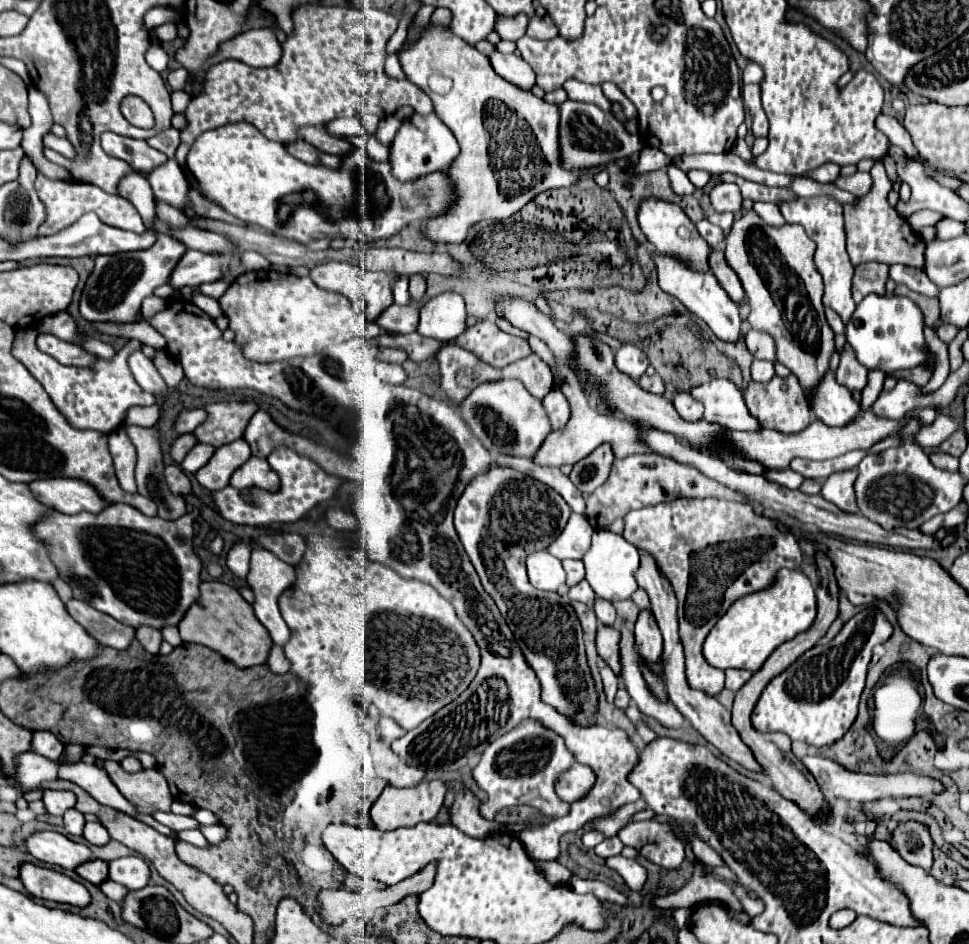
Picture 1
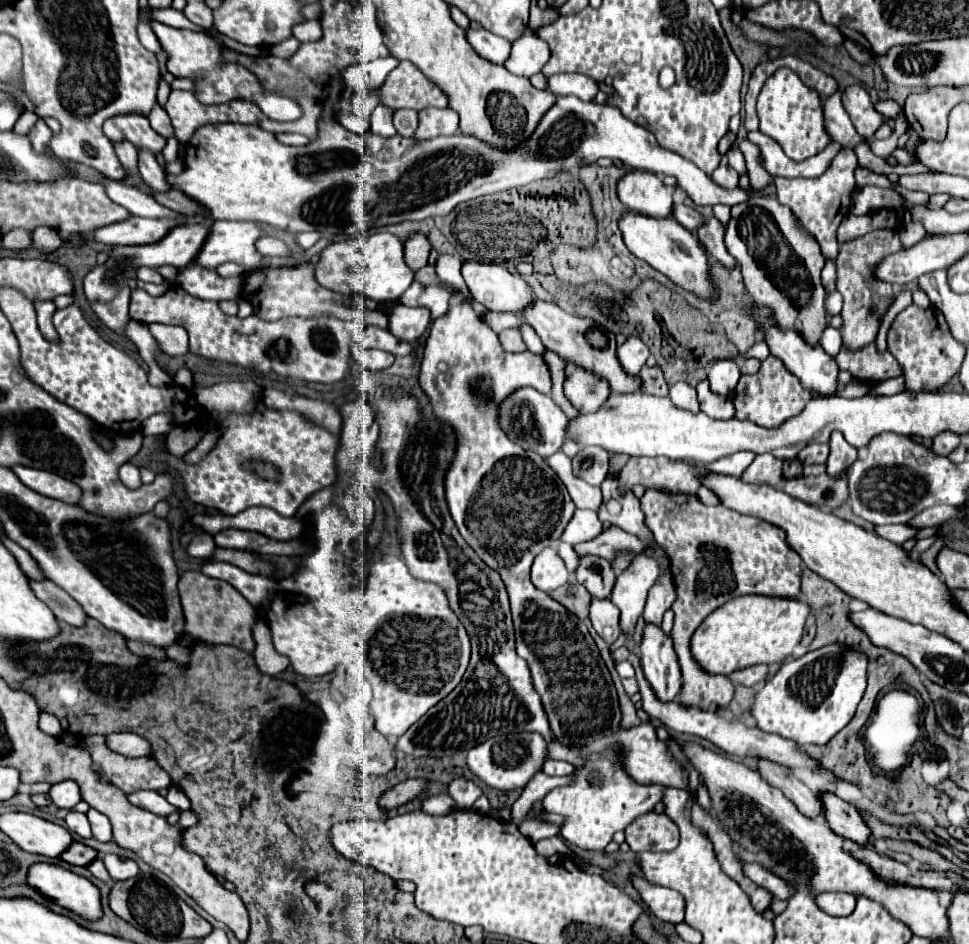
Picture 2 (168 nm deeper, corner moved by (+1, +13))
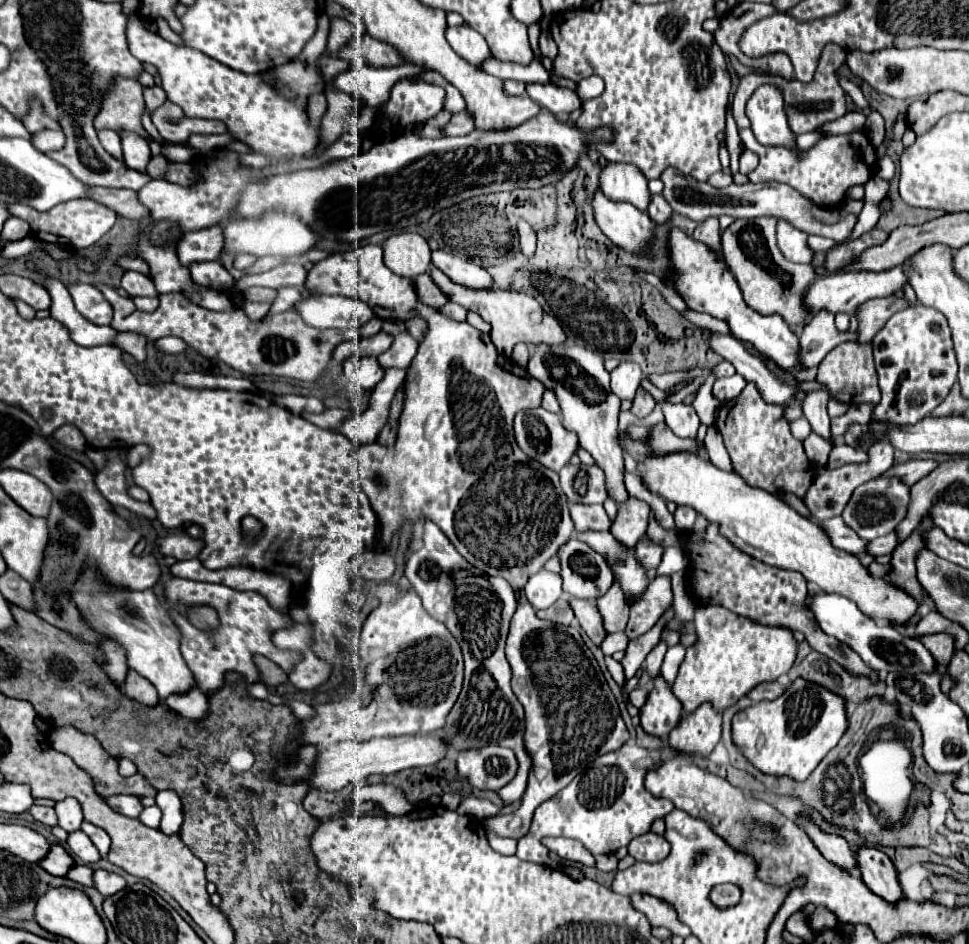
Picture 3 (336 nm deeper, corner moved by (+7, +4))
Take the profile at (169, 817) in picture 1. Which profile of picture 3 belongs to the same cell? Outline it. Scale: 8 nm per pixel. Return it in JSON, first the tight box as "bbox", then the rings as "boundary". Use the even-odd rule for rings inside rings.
{"bbox":[105,795,143,817],"boundary":[[[111,795],[111,797],[105,799],[105,803],[113,811],[117,811],[121,815],[127,815],[127,817],[137,817],[143,811],[139,799],[133,797],[133,795]]]}

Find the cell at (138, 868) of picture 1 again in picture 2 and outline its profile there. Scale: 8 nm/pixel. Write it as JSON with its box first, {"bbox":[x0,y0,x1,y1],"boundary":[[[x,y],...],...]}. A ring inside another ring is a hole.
{"bbox":[101,854,139,880],"boundary":[[[105,854],[101,860],[105,862],[105,868],[113,880],[129,880],[139,874],[139,866],[131,858],[123,858],[117,854]]]}

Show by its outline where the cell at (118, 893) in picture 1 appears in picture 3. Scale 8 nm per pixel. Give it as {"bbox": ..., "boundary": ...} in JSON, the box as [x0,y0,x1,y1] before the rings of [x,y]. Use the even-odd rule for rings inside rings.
{"bbox":[67,865,93,885],"boundary":[[[75,865],[67,871],[67,879],[79,885],[93,885],[93,871],[87,865]]]}

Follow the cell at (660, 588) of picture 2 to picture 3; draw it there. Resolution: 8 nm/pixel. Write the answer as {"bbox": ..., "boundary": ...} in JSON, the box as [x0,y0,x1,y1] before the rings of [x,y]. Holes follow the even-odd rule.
{"bbox":[645,643,667,679],"boundary":[[[659,643],[645,659],[645,669],[649,673],[651,679],[655,679],[657,675],[661,675],[661,663],[663,663],[663,657],[665,657],[665,651],[667,651],[667,643]]]}

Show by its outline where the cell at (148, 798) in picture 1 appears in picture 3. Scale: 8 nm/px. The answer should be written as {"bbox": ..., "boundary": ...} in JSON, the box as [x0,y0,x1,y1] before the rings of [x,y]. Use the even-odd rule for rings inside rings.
{"bbox":[49,725,157,797],"boundary":[[[73,725],[51,727],[49,729],[49,743],[51,743],[51,747],[55,751],[61,751],[61,753],[69,755],[79,769],[83,769],[85,773],[91,775],[93,785],[95,785],[95,791],[101,797],[119,795],[119,793],[123,793],[123,795],[135,795],[135,797],[155,797],[157,795],[157,789],[151,787],[143,775],[135,773],[131,777],[121,777],[119,771],[117,771],[117,759],[111,757],[109,753],[105,753],[103,747],[101,747],[101,743],[93,735],[85,735],[85,733],[77,731]]]}

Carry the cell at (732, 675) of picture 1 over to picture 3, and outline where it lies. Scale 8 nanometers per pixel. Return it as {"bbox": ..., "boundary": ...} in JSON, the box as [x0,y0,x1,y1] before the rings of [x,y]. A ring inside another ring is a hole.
{"bbox":[749,681,787,703],"boundary":[[[777,681],[773,683],[761,683],[761,687],[755,687],[751,693],[749,693],[749,699],[753,703],[759,703],[759,701],[773,701],[777,697],[781,697],[787,689],[783,685],[779,685]]]}

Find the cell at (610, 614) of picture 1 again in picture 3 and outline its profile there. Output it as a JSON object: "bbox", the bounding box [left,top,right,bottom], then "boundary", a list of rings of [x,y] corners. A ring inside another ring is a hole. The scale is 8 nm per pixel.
{"bbox":[557,535,613,599],"boundary":[[[575,535],[559,547],[557,557],[561,561],[563,591],[567,595],[577,599],[597,599],[611,587],[613,575],[605,559]]]}

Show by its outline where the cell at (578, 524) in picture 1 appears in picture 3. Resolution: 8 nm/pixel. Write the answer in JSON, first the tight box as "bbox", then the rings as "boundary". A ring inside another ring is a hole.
{"bbox":[577,531,649,603],"boundary":[[[587,531],[585,535],[577,533],[577,539],[585,539],[599,555],[607,559],[613,577],[617,577],[625,593],[625,599],[637,603],[643,597],[649,585],[649,577],[647,577],[647,569],[637,561],[637,555],[629,553],[627,547],[619,543],[609,531],[601,531],[601,533]]]}

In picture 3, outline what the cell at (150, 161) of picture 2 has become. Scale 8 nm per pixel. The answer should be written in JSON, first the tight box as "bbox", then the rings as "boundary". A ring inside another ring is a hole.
{"bbox":[121,131,151,171],"boundary":[[[121,131],[121,147],[123,147],[123,161],[137,171],[145,171],[149,159],[151,159],[151,151],[149,151],[149,143],[133,133],[133,131]]]}

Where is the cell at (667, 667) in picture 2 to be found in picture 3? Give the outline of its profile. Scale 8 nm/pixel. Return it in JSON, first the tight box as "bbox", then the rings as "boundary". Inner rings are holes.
{"bbox":[641,677,681,737],"boundary":[[[663,677],[653,679],[653,691],[641,709],[641,727],[653,737],[667,737],[681,721],[681,703]]]}

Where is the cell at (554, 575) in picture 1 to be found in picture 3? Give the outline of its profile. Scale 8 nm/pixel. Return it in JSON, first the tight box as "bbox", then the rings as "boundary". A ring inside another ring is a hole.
{"bbox":[525,569,563,609],"boundary":[[[541,569],[525,585],[525,595],[529,603],[533,605],[533,609],[547,609],[563,595],[561,577],[557,573]]]}

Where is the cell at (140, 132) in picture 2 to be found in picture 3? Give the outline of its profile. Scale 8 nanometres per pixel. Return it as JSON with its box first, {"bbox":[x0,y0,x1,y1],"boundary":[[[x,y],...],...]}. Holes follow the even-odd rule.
{"bbox":[93,77,149,139],"boundary":[[[115,77],[113,85],[105,93],[101,107],[93,119],[97,131],[109,127],[113,131],[137,131],[143,139],[149,139],[141,125],[141,111],[143,111],[143,87],[137,79],[123,79]]]}

